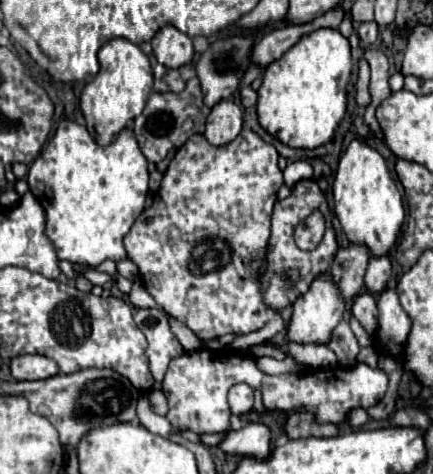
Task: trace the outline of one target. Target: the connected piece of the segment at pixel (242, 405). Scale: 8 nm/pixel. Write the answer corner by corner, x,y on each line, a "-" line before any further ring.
233,384
229,388
227,400
229,400
233,414
237,414
237,416
247,414
253,408
253,388
247,384

